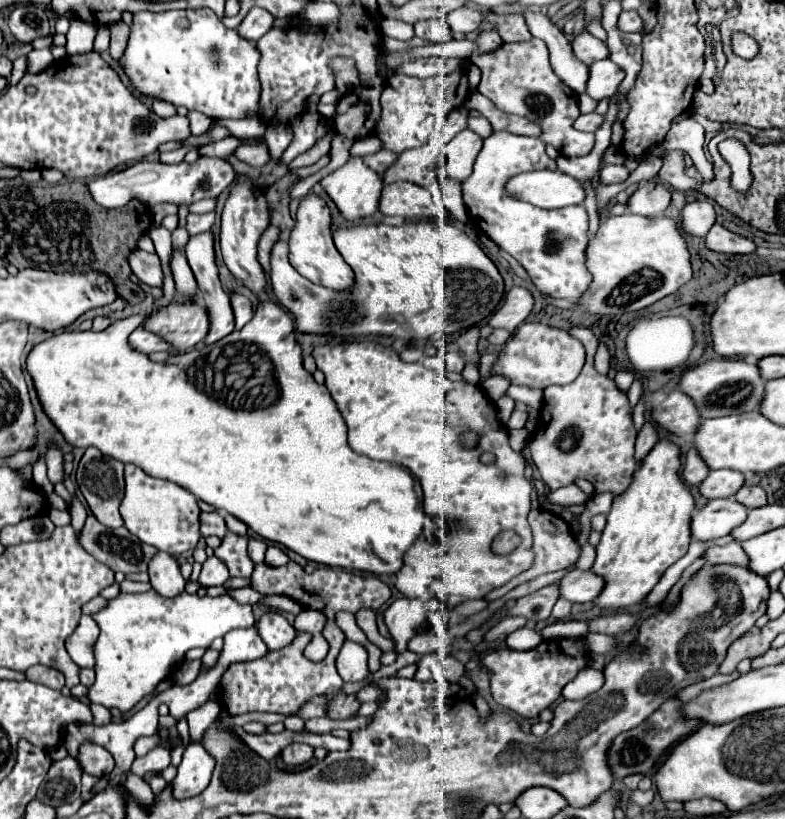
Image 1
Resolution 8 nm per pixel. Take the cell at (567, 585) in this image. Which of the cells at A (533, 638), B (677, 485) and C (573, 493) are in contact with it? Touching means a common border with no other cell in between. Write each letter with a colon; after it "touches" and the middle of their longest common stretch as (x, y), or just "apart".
A: apart
B: touches (603, 584)
C: apart

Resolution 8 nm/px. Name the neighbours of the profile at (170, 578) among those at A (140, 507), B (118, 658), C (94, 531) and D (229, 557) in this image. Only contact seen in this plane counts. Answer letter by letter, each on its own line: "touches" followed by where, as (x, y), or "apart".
A: touches (167, 553)
B: touches (166, 596)
C: touches (150, 561)
D: apart

